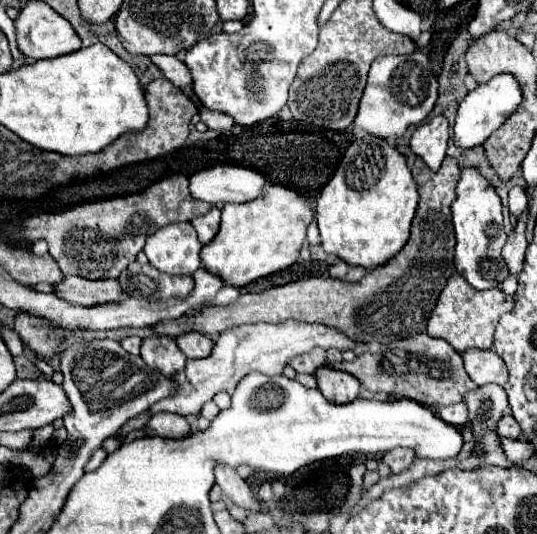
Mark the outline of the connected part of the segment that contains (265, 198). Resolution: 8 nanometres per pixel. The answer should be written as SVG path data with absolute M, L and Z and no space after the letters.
M266 183L262 187L262 197L242 203L242 205L232 205L226 203L222 207L222 227L218 231L218 235L214 237L214 241L210 241L210 245L202 247L202 265L212 271L218 273L226 285L230 287L244 287L260 277L266 277L270 273L282 271L290 265L296 263L302 245L306 243L306 227L312 223L314 219L314 209L312 203L298 191L284 187L284 185L276 185L276 183Z

